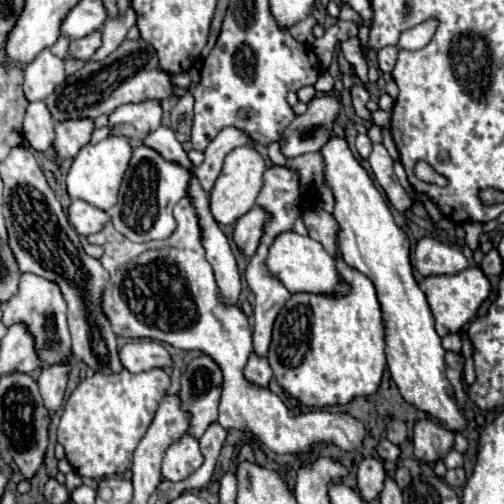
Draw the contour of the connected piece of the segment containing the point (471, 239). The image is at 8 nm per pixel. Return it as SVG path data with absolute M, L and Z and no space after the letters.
M464 222L462 224L464 230L466 230L466 244L476 250L478 248L478 238L482 234L482 224L480 222Z

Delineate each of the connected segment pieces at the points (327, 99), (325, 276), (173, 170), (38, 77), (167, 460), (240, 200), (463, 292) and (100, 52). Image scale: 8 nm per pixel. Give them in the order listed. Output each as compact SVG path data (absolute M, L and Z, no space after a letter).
M320 94L308 102L308 110L296 116L286 128L280 148L284 156L296 158L306 152L320 152L322 146L334 136L334 124L340 116L342 104L332 94Z
M296 232L280 234L270 252L268 252L268 270L276 276L292 294L294 292L310 292L310 294L330 294L330 296L346 296L350 292L348 282L344 282L336 270L336 260L330 256L320 242L310 236L302 236Z
M148 146L136 148L132 152L128 172L124 174L118 202L114 208L108 210L114 228L132 242L150 242L168 238L176 230L172 208L178 204L180 198L186 196L188 180L190 172L186 168L180 168L180 164L164 160L156 150Z
M44 50L36 56L36 60L32 64L28 64L24 68L24 96L28 102L38 102L38 100L46 100L46 96L50 96L56 88L56 84L60 84L60 80L64 80L66 72L64 72L64 62L54 56L50 50Z
M184 434L178 442L174 442L162 462L162 476L168 480L184 480L188 478L194 470L202 466L204 458L198 448L198 440L194 436Z
M240 146L240 148L234 148L232 152L228 152L228 156L224 158L222 176L218 176L218 180L210 192L210 210L212 210L214 220L220 226L234 224L240 216L244 216L248 210L252 210L256 206L256 198L262 190L264 168L266 168L264 158L252 146Z
M480 266L466 268L466 270L462 270L458 274L452 274L452 276L448 276L448 274L426 276L420 282L420 288L422 288L422 292L428 298L430 310L432 310L434 320L436 320L436 332L440 336L446 336L446 334L452 334L452 332L460 332L476 316L480 304L490 294L490 282L484 276L484 272L480 272Z
M132 8L128 10L128 16L124 16L124 20L106 22L102 28L102 46L96 50L92 60L104 60L108 54L112 54L122 44L122 40L126 38L126 32L134 24L136 24L136 14Z

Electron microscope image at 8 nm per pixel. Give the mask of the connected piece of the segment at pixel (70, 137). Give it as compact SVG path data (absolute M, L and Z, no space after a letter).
M66 120L56 124L54 150L58 158L74 158L82 146L90 142L90 134L94 130L92 120Z

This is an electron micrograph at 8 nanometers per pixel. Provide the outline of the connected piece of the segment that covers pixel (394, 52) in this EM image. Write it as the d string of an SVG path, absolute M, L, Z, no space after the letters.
M382 48L378 50L378 66L382 72L392 72L394 64L396 64L396 56L398 56L398 48Z

